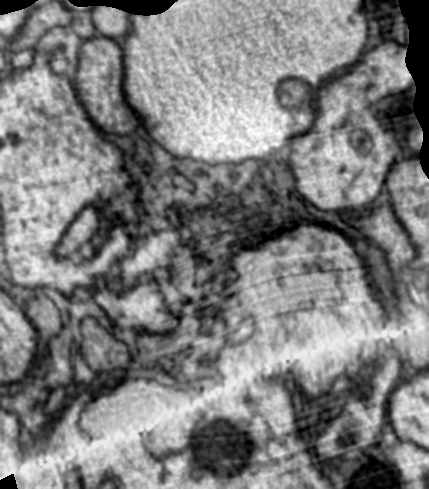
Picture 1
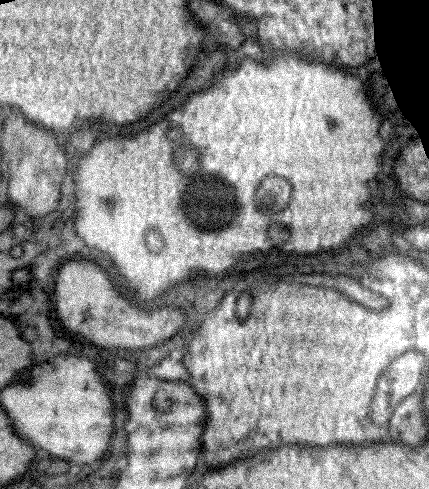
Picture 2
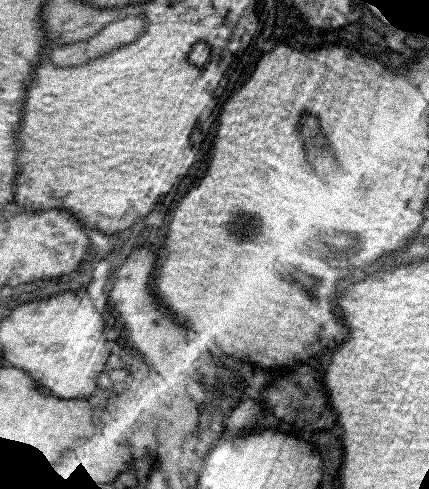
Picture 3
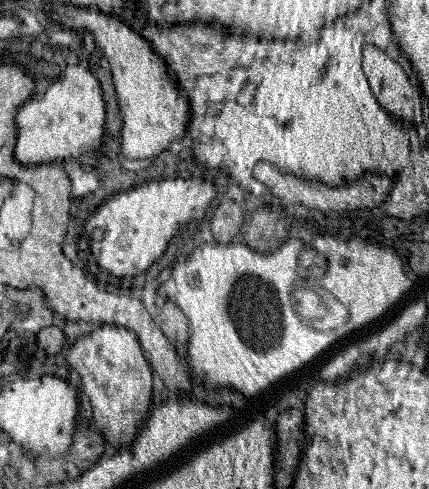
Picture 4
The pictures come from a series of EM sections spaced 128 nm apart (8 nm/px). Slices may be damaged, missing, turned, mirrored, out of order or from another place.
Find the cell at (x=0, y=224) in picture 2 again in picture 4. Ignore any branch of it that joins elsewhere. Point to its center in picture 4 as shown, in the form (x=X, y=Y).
(x=51, y=339)

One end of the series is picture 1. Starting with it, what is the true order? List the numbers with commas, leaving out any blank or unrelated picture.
1, 4, 2, 3

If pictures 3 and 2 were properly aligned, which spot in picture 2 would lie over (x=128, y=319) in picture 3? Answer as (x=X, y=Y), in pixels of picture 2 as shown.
(x=99, y=326)

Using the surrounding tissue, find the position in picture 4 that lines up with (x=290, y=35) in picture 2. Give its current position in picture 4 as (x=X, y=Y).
(x=355, y=405)

